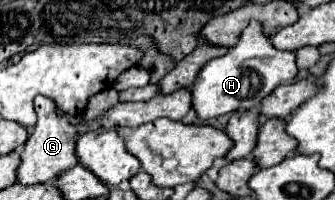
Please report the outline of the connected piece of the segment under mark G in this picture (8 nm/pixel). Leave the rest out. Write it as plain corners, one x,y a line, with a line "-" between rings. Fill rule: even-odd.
36,96
34,100
34,110
36,110
36,116
38,116
38,122
34,126
34,130
30,132
26,144
24,144
24,150
20,154
22,162
18,166
18,172
16,172
16,182
18,184
44,184
44,182
56,182
56,178
72,168
78,158
74,154
74,148
76,148
76,124
78,124
78,118
70,118
70,116
62,116
58,114
54,102
50,98
44,98
44,96

